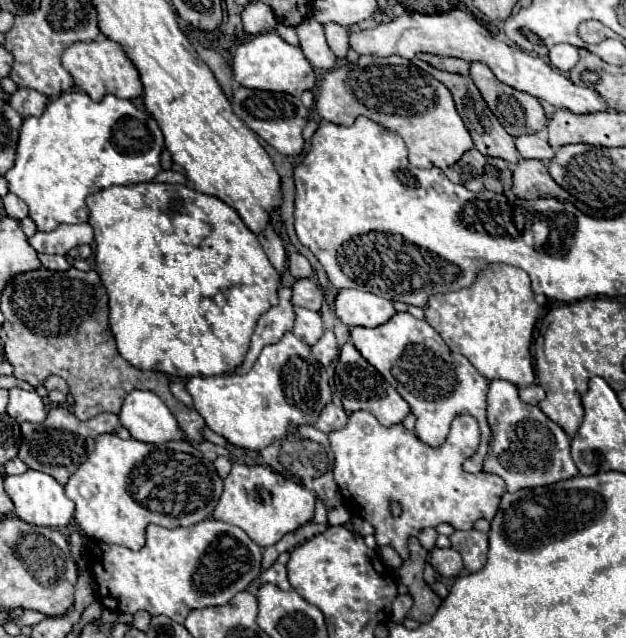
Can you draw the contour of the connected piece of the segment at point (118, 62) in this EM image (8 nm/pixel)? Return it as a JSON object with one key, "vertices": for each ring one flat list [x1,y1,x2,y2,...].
{"vertices":[[100,36,92,42,74,42,72,46,68,46,62,52,62,66,72,74,76,86,82,88,92,100,102,100,108,92,128,100,142,94,142,80,134,62,118,42,106,36]]}

